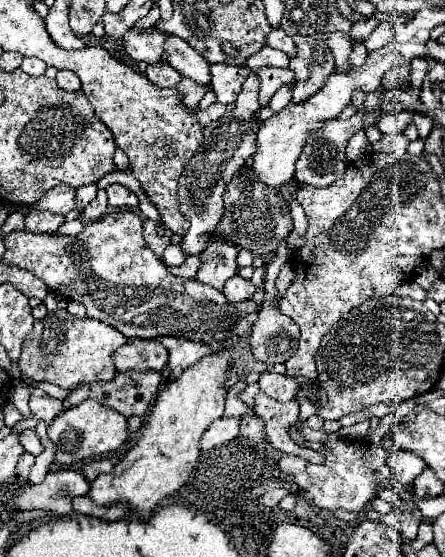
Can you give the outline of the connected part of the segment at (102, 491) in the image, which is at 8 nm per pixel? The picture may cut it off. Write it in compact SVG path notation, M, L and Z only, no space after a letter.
M221 349L199 359L191 369L161 389L143 437L117 463L113 473L99 475L89 489L89 497L97 505L127 501L143 519L151 515L155 505L175 493L189 479L199 459L199 439L207 427L223 415L225 395L229 391L227 371L231 369L231 349Z

